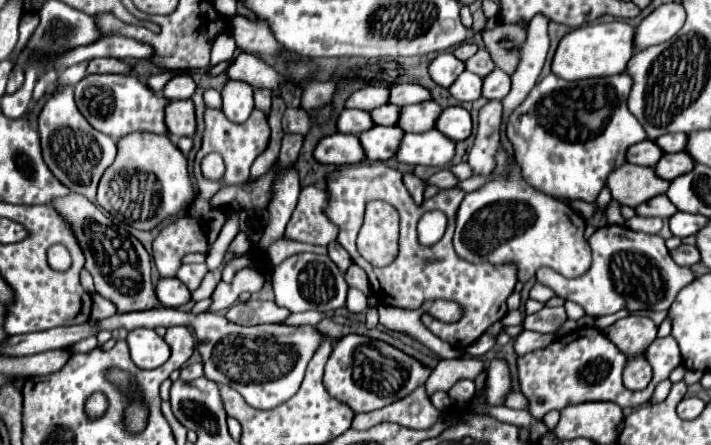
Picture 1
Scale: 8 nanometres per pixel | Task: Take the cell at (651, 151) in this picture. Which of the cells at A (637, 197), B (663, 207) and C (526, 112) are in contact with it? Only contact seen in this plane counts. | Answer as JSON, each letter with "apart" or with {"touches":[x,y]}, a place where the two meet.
{"A":{"touches":[640,164]},"B":"apart","C":{"touches":[631,146]}}

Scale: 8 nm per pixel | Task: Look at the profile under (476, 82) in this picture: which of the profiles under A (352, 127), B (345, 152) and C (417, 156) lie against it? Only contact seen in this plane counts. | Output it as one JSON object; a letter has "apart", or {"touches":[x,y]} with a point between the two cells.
{"A":"apart","B":"apart","C":"apart"}

